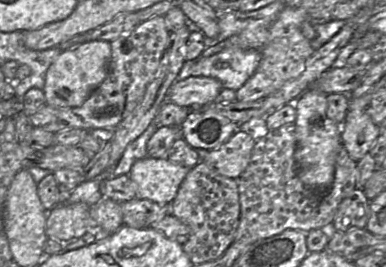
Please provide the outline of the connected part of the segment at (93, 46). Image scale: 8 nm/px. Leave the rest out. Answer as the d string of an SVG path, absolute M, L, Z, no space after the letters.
M89 41L63 51L46 73L43 88L46 103L59 108L81 106L107 77L110 59L111 43L109 41Z

